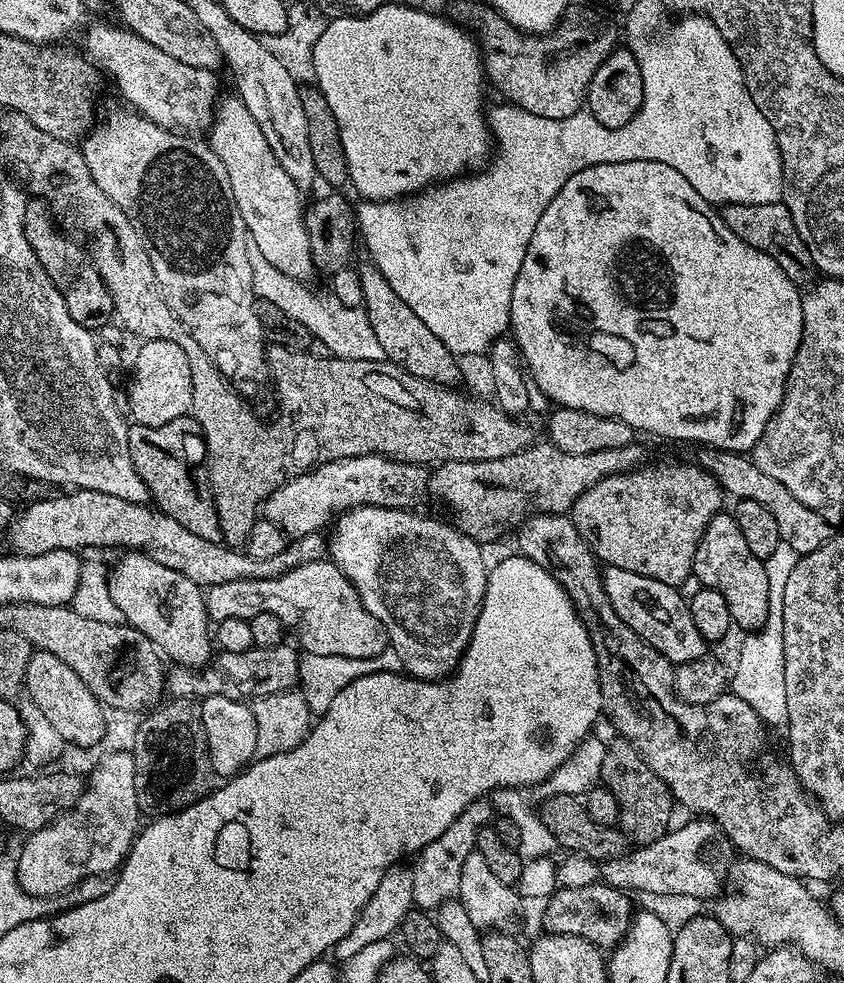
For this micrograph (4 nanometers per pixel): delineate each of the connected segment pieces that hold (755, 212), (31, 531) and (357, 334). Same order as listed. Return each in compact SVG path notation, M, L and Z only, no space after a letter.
M783 202L775 204L726 204L719 209L718 214L726 222L728 229L734 234L738 234L738 238L742 238L742 242L754 246L754 250L758 250L772 258L774 262L778 262L778 266L784 271L786 278L790 278L790 282L794 282L797 286L808 286L817 279L818 269L814 258L810 258L810 250L806 250L806 242L802 242L802 234L798 234L798 226L794 226L794 218L790 218L790 210Z
M72 490L69 496L52 496L29 506L24 513L17 515L9 524L6 538L12 543L13 553L22 556L41 556L54 550L81 550L80 548L120 548L139 550L144 555L178 570L190 582L207 590L222 582L239 580L265 580L278 578L290 570L315 560L325 559L326 540L320 532L311 532L287 543L283 549L270 558L254 558L247 551L225 546L223 543L206 542L186 530L180 522L165 515L148 504L126 502L114 498L114 494L102 494L94 490Z
M249 247L248 257L250 258L250 270L252 271L252 289L254 294L261 301L264 300L275 311L281 312L290 319L290 321L300 322L309 334L309 337L317 338L327 347L325 348L331 355L336 356L339 360L352 360L352 361L382 361L387 359L385 350L379 345L378 338L375 337L374 328L368 321L368 315L364 313L363 307L353 308L347 314L346 321L342 320L342 307L339 301L335 298L328 298L322 300L320 297L315 296L310 289L307 288L307 283L290 278L286 274L282 274L282 270L278 270L274 266L270 266L270 262L266 262L264 255L258 251L257 248Z

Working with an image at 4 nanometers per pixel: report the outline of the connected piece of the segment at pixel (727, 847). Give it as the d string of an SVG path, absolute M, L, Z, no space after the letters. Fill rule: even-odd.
M692 818L689 824L675 828L665 832L662 838L658 838L658 842L644 845L648 850L648 888L676 888L676 898L715 897L730 875L730 865L734 860L732 841L713 820L707 818Z

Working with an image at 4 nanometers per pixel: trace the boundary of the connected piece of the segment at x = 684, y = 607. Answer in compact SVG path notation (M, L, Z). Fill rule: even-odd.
M607 566L603 569L602 579L606 598L614 606L614 614L643 638L651 648L658 650L671 664L685 664L691 660L705 659L706 642L690 618L688 600L681 594L679 587L654 578L634 574L632 570L622 570L618 566Z

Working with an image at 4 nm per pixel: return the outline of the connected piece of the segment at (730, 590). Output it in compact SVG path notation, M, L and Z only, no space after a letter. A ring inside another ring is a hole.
M722 510L706 526L694 554L692 575L703 587L718 590L722 598L726 598L726 606L730 606L732 622L737 629L759 630L767 624L772 608L764 561L750 554L750 546L746 538L742 538L742 530L738 530L738 522L731 511Z

